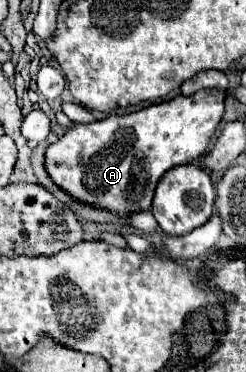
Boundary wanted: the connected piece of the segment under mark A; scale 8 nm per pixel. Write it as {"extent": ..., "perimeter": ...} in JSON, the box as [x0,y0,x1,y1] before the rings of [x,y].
{"extent":[45,90,225,220],"perimeter":[[[199,90],[193,96],[177,96],[169,102],[153,104],[131,114],[109,114],[103,120],[89,124],[73,124],[63,138],[49,144],[45,150],[45,170],[55,186],[67,192],[73,200],[103,208],[117,214],[123,220],[151,208],[155,186],[159,178],[179,164],[197,164],[199,154],[205,154],[209,140],[221,122],[225,96],[217,90]]]}

